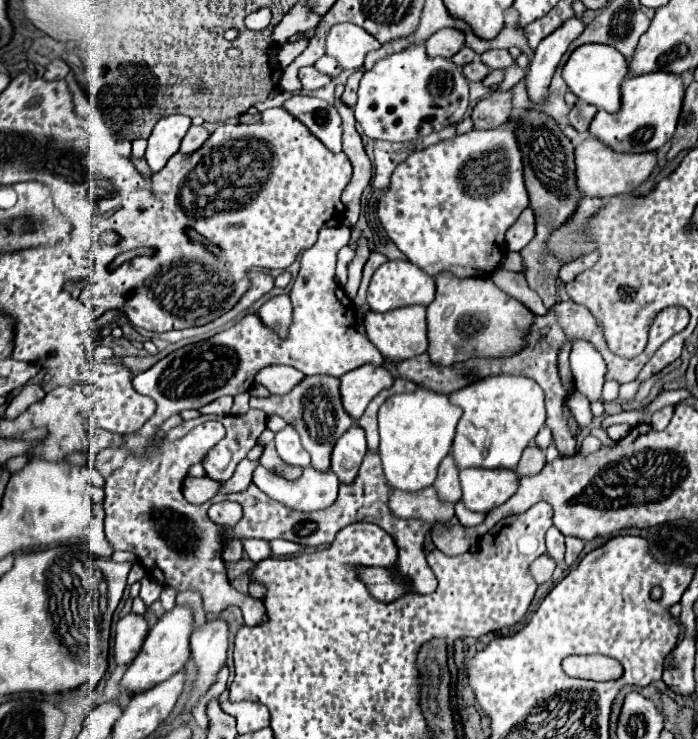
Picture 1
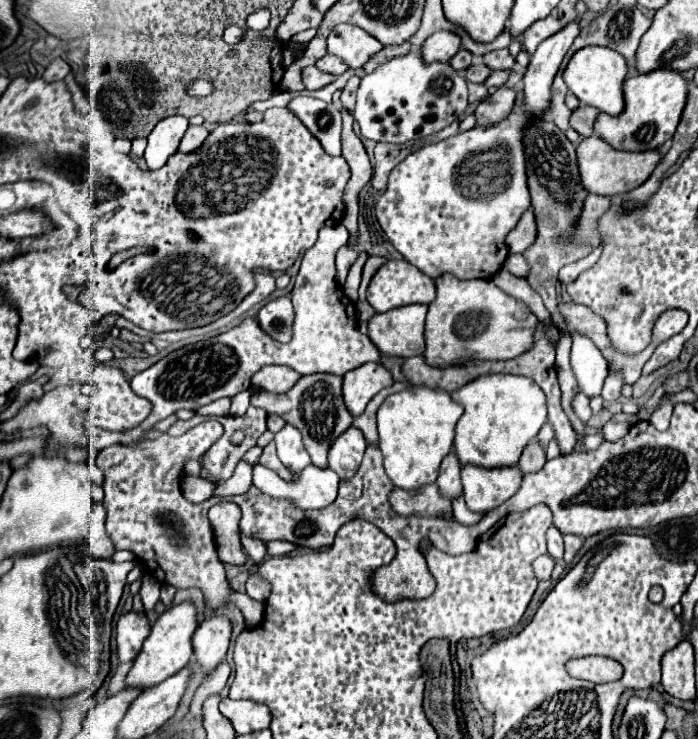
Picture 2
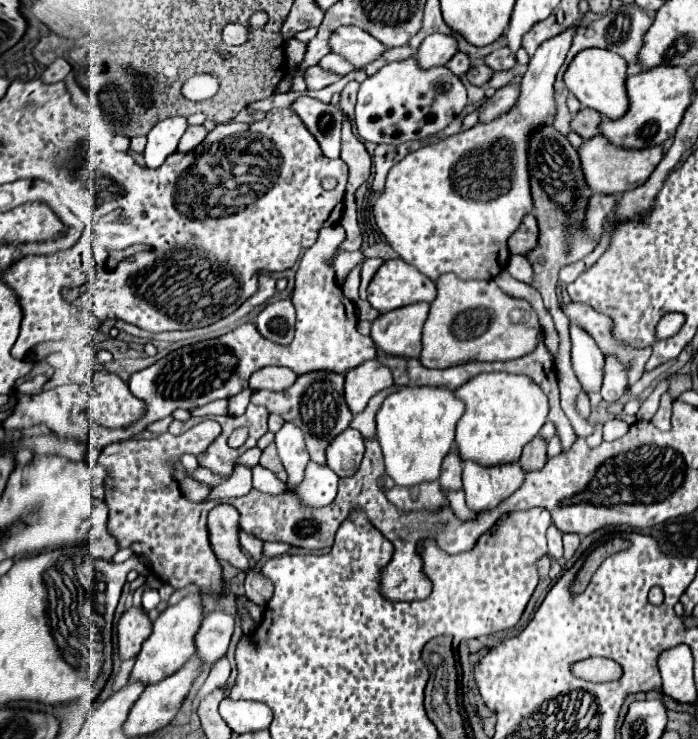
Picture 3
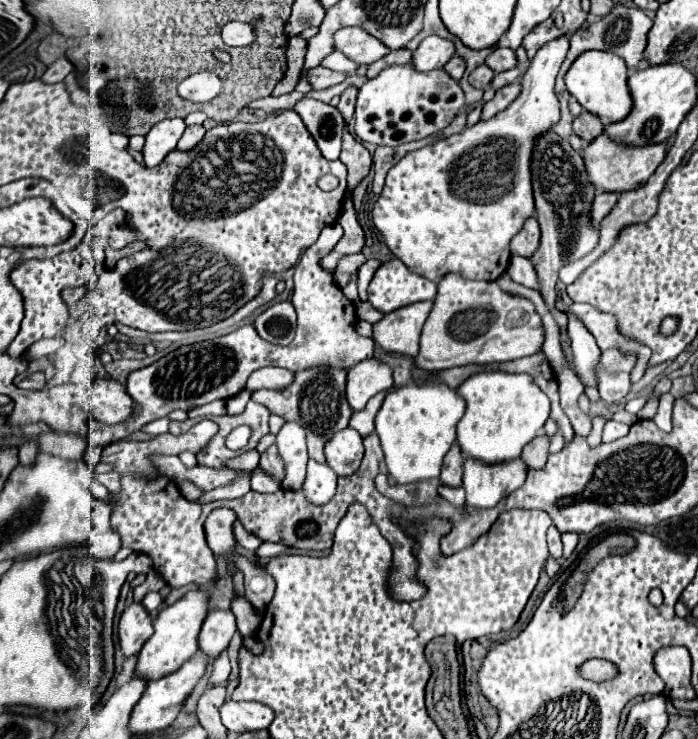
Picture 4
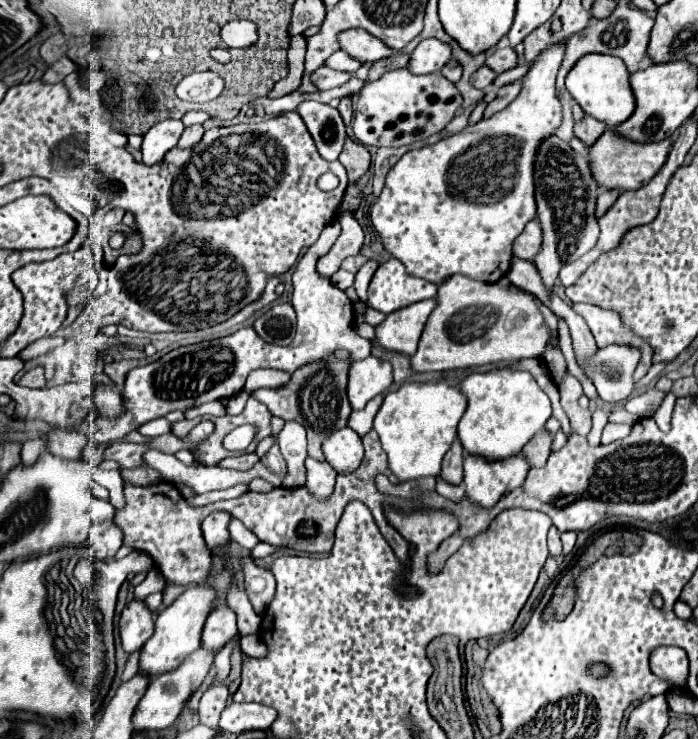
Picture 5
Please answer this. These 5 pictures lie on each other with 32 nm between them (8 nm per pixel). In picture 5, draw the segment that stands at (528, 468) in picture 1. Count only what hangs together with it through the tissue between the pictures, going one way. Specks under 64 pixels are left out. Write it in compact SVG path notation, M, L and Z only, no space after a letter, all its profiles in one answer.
M540 432L524 446L524 458L532 468L542 468L546 464L550 454L550 444L552 444L552 436L548 432Z

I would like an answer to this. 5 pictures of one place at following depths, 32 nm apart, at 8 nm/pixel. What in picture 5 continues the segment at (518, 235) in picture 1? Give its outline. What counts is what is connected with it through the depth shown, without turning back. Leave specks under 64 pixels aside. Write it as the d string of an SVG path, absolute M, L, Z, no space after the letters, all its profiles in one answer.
M530 220L524 228L524 232L516 238L516 244L512 246L514 256L524 258L524 260L532 260L534 254L538 254L542 244L542 230L540 230L540 222L538 220Z

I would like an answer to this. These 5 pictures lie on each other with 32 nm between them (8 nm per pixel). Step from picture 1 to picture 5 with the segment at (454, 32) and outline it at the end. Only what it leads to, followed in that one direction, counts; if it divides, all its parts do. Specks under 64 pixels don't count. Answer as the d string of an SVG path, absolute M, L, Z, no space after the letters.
M426 38L410 54L408 68L414 74L430 74L430 72L442 70L442 66L450 58L452 58L452 46L450 44L446 44L438 38Z

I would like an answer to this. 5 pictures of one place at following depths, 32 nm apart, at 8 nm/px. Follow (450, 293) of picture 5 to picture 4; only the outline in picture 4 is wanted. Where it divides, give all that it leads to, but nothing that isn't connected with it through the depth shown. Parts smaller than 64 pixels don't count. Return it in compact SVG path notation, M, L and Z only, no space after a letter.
M446 274L438 282L438 296L422 328L420 352L416 356L416 364L422 370L446 370L466 364L508 362L538 352L542 348L542 342L544 342L544 328L530 300L500 290L496 282L478 282L478 280L460 278L458 274Z

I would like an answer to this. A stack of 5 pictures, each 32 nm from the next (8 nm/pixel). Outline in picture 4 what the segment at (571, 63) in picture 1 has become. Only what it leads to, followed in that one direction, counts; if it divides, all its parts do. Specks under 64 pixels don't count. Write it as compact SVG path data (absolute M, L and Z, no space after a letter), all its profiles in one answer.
M582 52L570 66L570 70L566 72L564 80L566 80L566 88L568 92L582 104L584 110L598 114L600 118L610 118L604 122L618 122L622 118L626 118L626 114L632 108L632 100L630 100L630 92L628 92L628 72L626 72L626 64L624 60L620 60L620 56L612 54L612 52Z

